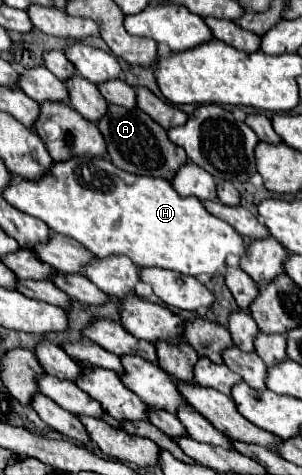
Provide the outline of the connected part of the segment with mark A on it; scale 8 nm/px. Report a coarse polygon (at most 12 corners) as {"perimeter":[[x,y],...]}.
{"perimeter":[[109,103],[97,127],[111,163],[173,179],[183,147],[137,107]]}

